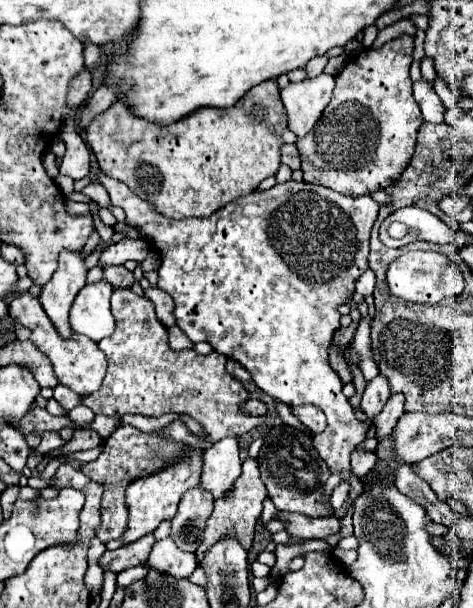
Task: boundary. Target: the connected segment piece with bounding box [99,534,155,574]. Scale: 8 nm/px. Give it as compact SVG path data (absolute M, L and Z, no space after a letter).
M147 534L145 538L139 538L139 540L131 542L131 544L125 544L123 548L117 548L117 550L113 550L113 552L107 550L107 552L101 556L99 564L101 564L103 570L109 568L109 570L113 570L115 574L117 574L117 572L123 572L123 570L127 570L127 568L131 568L131 566L145 564L145 562L147 562L147 556L151 554L153 544L155 544L153 534Z

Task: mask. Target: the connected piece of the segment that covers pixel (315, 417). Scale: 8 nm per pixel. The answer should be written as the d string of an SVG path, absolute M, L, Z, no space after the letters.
M309 404L309 406L293 406L291 410L293 410L293 416L297 416L299 422L303 426L307 426L313 434L319 434L319 432L325 430L325 426L327 426L325 414L319 408L315 408L313 404Z

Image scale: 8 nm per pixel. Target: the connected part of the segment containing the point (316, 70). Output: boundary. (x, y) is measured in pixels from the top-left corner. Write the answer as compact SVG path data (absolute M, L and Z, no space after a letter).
M319 56L319 58L313 58L307 66L305 66L305 70L307 70L307 78L315 78L315 76L319 76L321 72L323 72L323 68L325 68L325 64L327 64L327 56Z

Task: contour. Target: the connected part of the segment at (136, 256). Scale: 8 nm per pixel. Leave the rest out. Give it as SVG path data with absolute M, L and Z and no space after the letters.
M143 238L121 240L117 244L109 244L109 248L99 258L99 266L103 268L103 264L123 264L127 260L141 262L147 258L149 252L151 252L151 246L147 246Z

